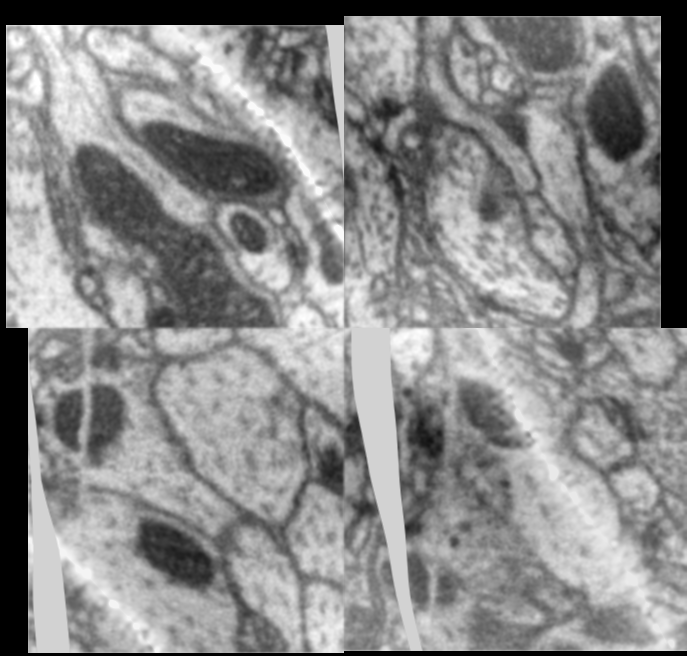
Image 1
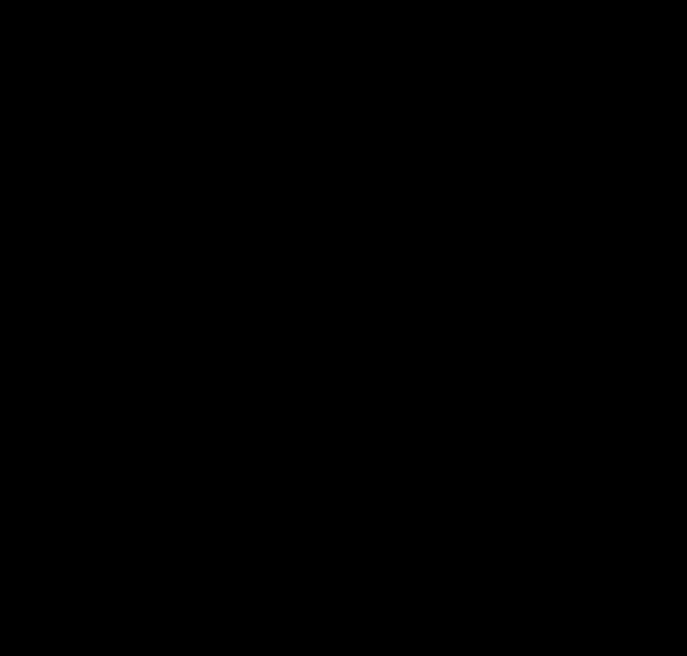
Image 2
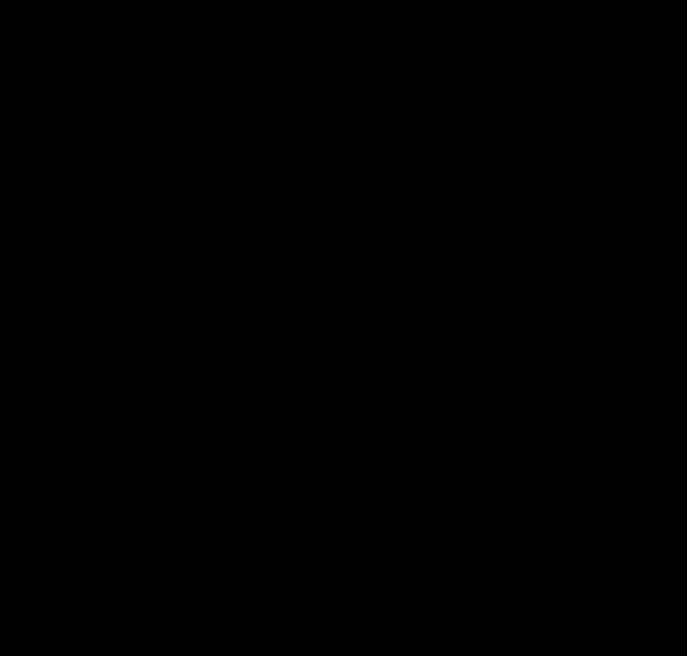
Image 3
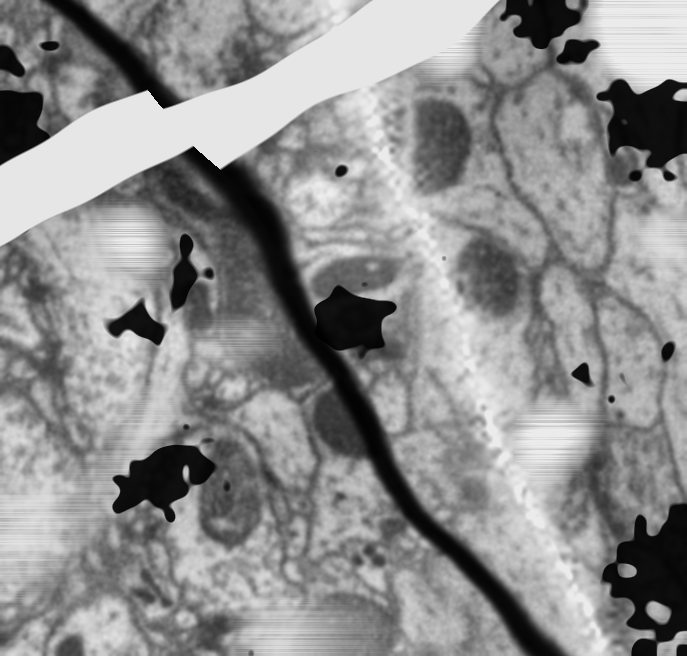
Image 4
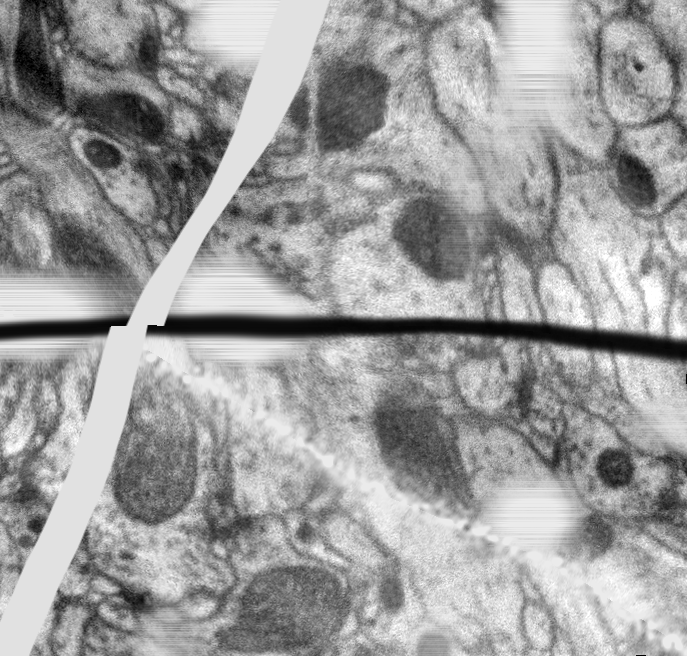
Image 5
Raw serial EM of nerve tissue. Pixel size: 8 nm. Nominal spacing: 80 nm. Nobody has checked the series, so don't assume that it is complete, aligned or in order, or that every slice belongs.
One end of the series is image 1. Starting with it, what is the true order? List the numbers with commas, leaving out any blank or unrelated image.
1, 4, 5

